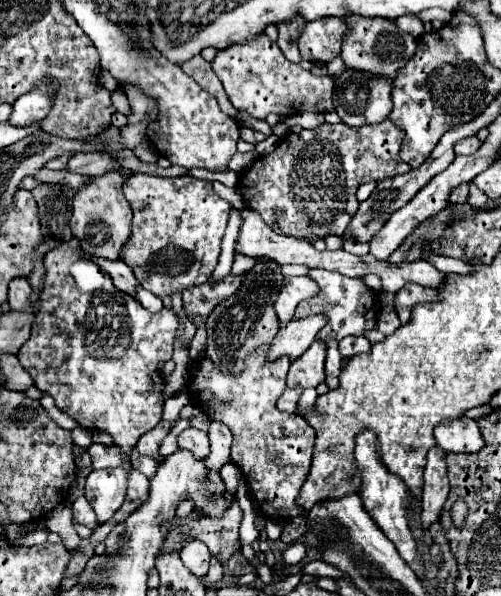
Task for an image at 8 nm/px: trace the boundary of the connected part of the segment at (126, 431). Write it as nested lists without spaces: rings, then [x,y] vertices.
[[[73,238],[71,242],[63,242],[55,250],[47,252],[45,268],[47,278],[37,302],[39,314],[35,316],[31,338],[21,346],[17,356],[21,366],[31,374],[35,386],[41,392],[53,396],[57,408],[61,408],[87,430],[101,430],[111,434],[115,438],[115,444],[123,450],[125,462],[119,468],[93,470],[87,478],[85,498],[93,506],[99,524],[103,524],[121,508],[125,500],[127,472],[131,468],[131,448],[161,420],[165,382],[159,364],[171,360],[173,356],[173,338],[179,322],[173,310],[163,308],[161,312],[151,314],[135,298],[123,294],[121,290],[115,290],[111,278],[107,278],[107,274],[103,274],[103,270],[99,270],[99,266],[85,256],[77,238]]]

